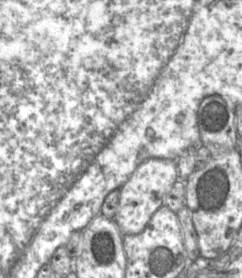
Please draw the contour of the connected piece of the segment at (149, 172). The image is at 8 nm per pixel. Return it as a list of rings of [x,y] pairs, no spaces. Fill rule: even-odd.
[[[151,158],[140,163],[121,185],[114,221],[122,235],[136,235],[147,226],[152,215],[163,206],[163,198],[179,179],[176,160]]]

